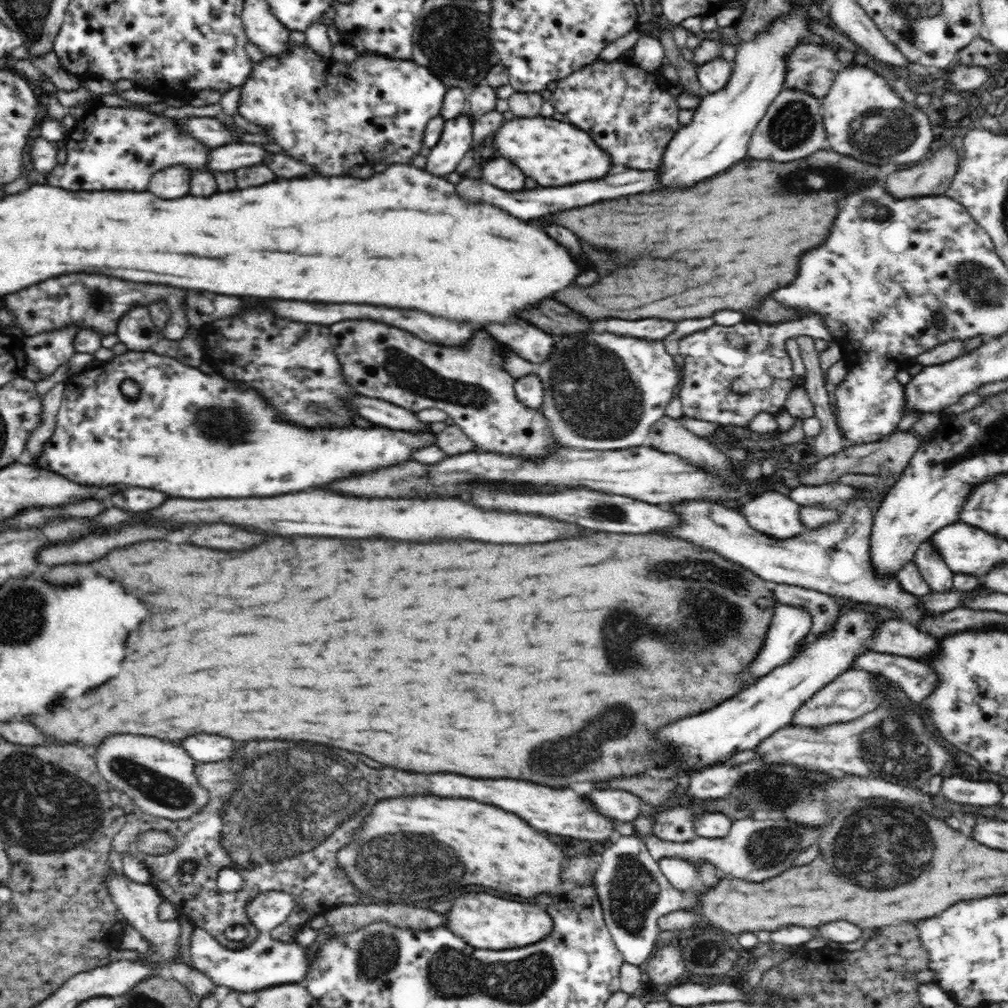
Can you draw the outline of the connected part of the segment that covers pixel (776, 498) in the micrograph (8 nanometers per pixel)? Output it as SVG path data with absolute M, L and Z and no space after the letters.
M785 490L756 494L744 504L742 514L756 530L778 540L798 536L805 529L800 518L801 506L786 494Z

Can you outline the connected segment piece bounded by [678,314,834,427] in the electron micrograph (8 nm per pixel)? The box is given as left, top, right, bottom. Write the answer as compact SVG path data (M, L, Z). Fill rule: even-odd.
M817 314L774 324L748 320L734 326L712 326L686 336L679 344L680 354L684 356L683 378L678 394L683 417L739 427L748 425L759 412L778 412L785 406L787 396L793 389L794 372L786 351L786 340L800 336L834 341L824 319ZM735 378L752 383L754 388L746 394L732 391L731 382Z

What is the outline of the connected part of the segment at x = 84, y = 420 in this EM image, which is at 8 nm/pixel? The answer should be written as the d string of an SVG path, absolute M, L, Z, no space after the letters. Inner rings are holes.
M151 350L148 351L126 351L121 355L115 355L113 359L106 361L99 367L82 370L80 373L72 374L64 381L65 387L61 406L56 414L56 428L52 438L46 442L42 456L34 460L34 464L50 468L54 472L60 472L68 476L74 482L82 484L128 484L128 486L142 486L142 488L154 488L160 490L168 496L178 496L178 498L248 498L248 496L276 496L276 494L288 494L288 492L300 492L306 488L314 486L324 486L326 482L346 478L352 472L366 472L398 462L410 460L410 452L414 448L422 448L426 444L434 442L435 434L410 434L410 432L398 432L398 430L388 430L388 428L334 428L334 430L306 430L298 428L294 424L278 422L274 416L276 412L268 408L268 404L258 396L256 390L236 390L240 381L224 380L224 376L208 376L200 372L198 368L186 366L183 362L178 362L176 358L165 355L158 355ZM122 382L138 383L138 396L124 396L121 391Z

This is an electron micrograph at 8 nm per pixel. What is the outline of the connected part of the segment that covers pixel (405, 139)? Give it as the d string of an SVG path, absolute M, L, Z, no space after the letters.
M290 42L290 48L282 52L280 56L265 56L262 62L253 64L250 76L246 78L245 83L241 85L240 102L237 113L241 114L250 122L260 127L260 133L270 135L272 142L282 147L282 153L288 155L302 163L312 165L311 175L322 175L325 177L350 175L353 165L364 163L369 166L382 163L386 166L400 163L411 164L412 157L418 152L424 153L422 146L423 132L430 119L441 114L442 102L446 96L447 86L442 83L437 76L434 76L426 67L416 64L412 60L400 60L386 58L385 56L375 55L373 52L360 54L351 63L335 61L332 57L322 57L316 51L311 50L307 43L295 44Z

